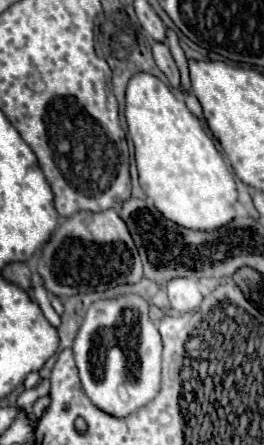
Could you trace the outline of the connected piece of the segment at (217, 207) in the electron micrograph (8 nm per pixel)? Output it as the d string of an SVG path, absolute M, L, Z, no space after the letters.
M136 74L126 88L126 122L128 135L136 148L136 164L140 186L164 218L190 230L216 230L234 218L234 202L238 198L230 166L224 162L214 142L202 130L198 118L178 100L170 88L152 74Z

